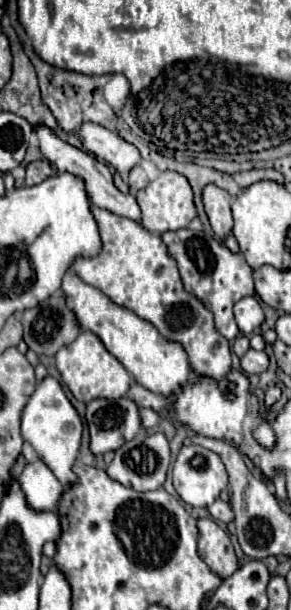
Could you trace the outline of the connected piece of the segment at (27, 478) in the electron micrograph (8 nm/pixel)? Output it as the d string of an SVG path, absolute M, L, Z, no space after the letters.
M41 460L27 464L17 482L31 510L57 512L57 502L63 494L63 486Z

